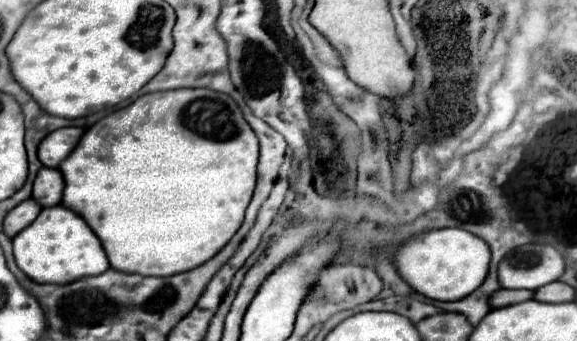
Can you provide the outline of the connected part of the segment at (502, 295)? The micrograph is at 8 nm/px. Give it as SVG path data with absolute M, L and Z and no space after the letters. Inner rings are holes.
M499 289L499 291L495 291L495 293L489 297L489 305L491 305L493 309L499 309L499 307L507 307L507 305L521 303L521 301L527 301L527 299L533 299L533 291Z

